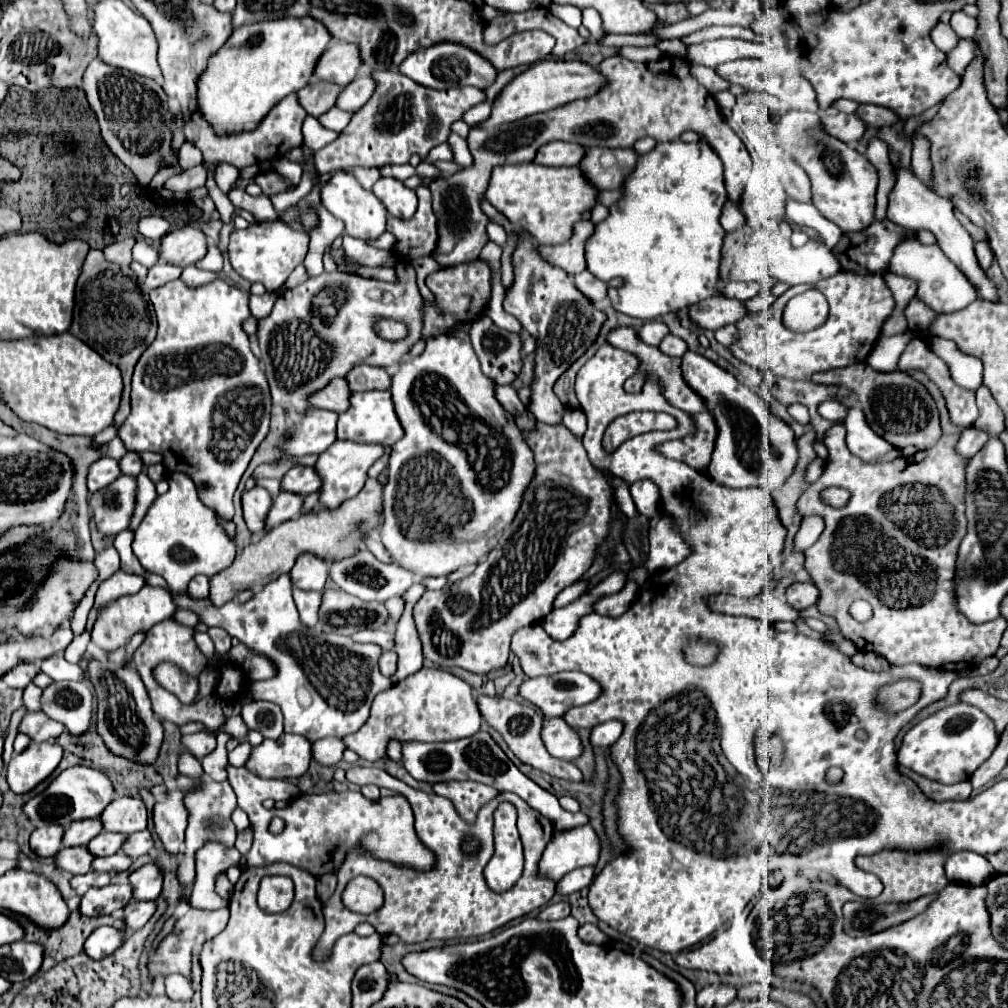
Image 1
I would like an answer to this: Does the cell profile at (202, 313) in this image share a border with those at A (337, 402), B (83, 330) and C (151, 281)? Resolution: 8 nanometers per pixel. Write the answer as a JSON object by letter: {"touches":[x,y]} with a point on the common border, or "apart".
{"A":"apart","B":{"touches":[140,356]},"C":{"touches":[164,284]}}

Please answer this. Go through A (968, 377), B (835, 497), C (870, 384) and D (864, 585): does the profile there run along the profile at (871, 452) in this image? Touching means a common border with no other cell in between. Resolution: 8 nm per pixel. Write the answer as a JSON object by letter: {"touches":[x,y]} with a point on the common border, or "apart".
{"A":"apart","B":"apart","C":{"touches":[873,429]},"D":{"touches":[853,453]}}

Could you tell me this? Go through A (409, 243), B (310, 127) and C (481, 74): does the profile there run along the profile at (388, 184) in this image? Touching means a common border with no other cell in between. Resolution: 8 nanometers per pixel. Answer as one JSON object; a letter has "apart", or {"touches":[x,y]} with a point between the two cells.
{"A":{"touches":[414,212]},"B":"apart","C":"apart"}

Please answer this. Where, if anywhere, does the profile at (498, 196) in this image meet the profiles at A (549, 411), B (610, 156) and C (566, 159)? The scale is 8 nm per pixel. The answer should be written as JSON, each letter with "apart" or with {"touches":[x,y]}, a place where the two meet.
{"A":{"touches":[529,234]},"B":{"touches":[589,178]},"C":{"touches":[555,166]}}

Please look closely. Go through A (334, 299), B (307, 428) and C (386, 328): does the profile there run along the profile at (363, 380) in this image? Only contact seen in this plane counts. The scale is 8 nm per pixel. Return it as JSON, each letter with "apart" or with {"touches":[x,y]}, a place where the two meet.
{"A":{"touches":[362,364]},"B":"apart","C":"apart"}

